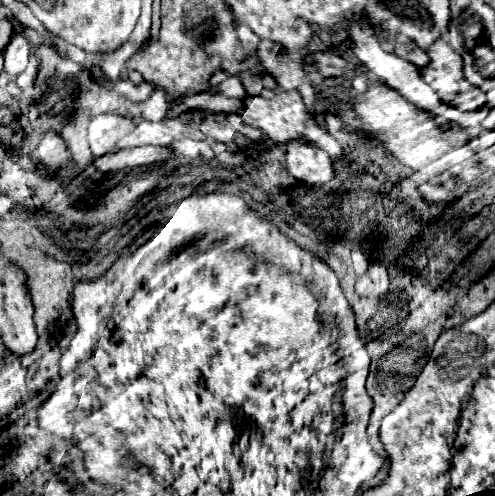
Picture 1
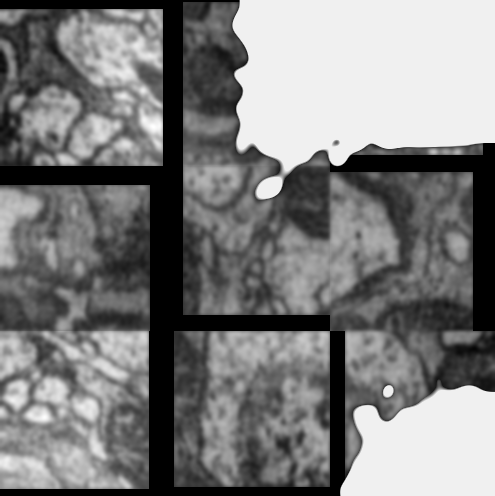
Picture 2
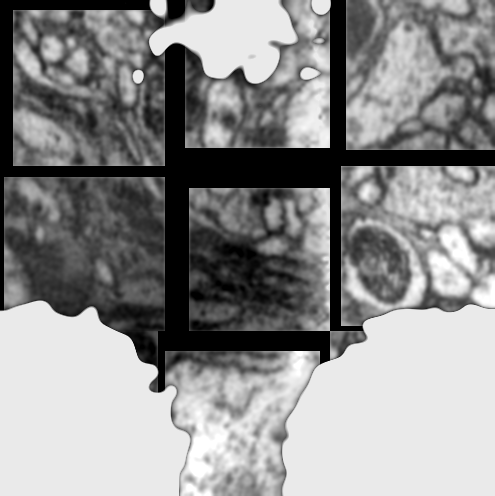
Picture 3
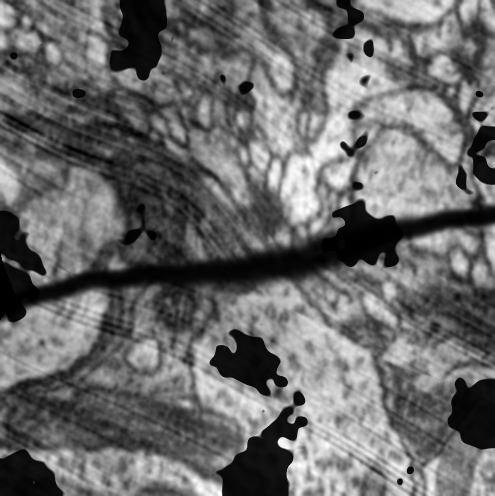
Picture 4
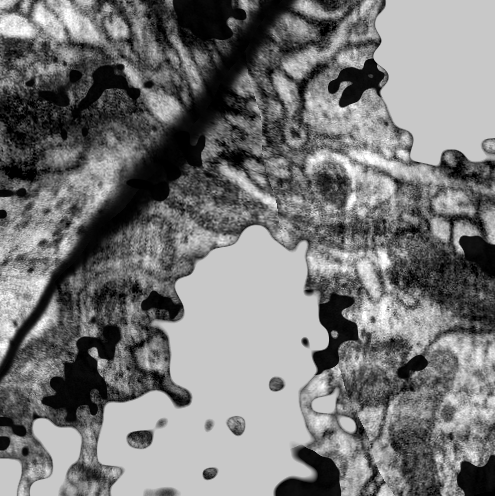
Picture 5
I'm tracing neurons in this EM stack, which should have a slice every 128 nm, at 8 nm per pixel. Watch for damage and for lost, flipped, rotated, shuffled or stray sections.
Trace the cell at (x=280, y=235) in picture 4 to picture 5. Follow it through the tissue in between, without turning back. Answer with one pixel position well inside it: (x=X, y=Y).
(x=255, y=169)

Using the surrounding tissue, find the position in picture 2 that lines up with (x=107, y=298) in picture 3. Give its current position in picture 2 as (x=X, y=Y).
(x=109, y=329)

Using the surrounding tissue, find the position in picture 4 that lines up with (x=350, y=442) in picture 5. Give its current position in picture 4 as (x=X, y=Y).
(x=394, y=453)

